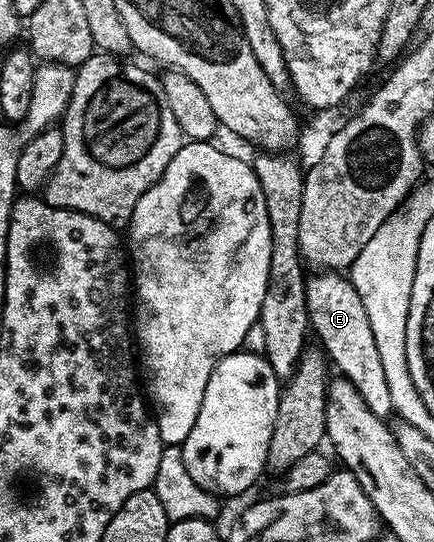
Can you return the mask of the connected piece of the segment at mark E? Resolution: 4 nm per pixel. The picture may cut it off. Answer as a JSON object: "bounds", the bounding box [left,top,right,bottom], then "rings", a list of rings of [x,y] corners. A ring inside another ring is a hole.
{"bounds":[306,272,394,420],"rings":[[[314,272],[306,280],[306,311],[310,317],[310,330],[319,338],[329,365],[334,366],[341,377],[346,378],[364,398],[364,404],[383,420],[394,414],[392,395],[388,393],[388,379],[380,364],[380,351],[372,336],[372,324],[368,324],[368,312],[364,312],[364,300],[350,283],[349,277],[338,272]]]}

